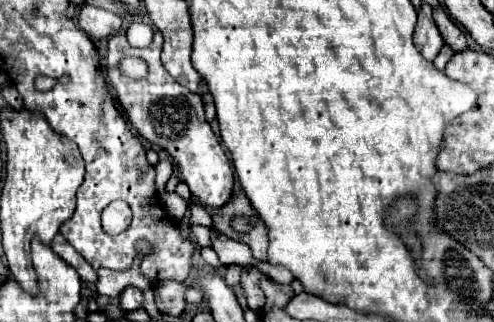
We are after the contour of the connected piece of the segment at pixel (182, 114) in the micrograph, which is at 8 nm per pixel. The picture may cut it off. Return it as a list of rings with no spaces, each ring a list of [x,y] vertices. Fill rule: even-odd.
[[[125,32],[115,34],[109,40],[109,50],[107,50],[109,86],[115,88],[117,98],[121,102],[123,110],[127,112],[131,126],[145,140],[149,140],[151,144],[157,144],[165,152],[169,152],[173,162],[177,162],[179,178],[189,186],[191,194],[197,196],[207,210],[211,210],[211,212],[219,210],[233,194],[233,182],[235,182],[233,168],[229,166],[229,160],[227,160],[217,136],[213,134],[211,126],[205,122],[203,100],[197,94],[189,92],[185,86],[181,86],[163,68],[161,58],[159,58],[161,48],[163,48],[163,36],[159,32],[155,32],[153,42],[147,48],[129,46]],[[125,56],[137,56],[137,58],[145,60],[149,74],[141,80],[133,80],[133,78],[123,76],[119,70],[119,62]]]

